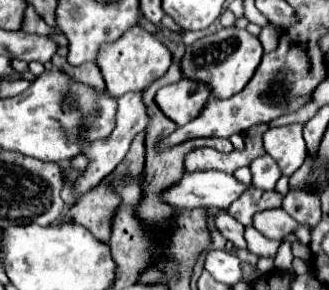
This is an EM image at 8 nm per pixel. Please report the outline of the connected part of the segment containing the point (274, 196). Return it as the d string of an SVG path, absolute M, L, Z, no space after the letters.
M251 188L247 190L241 198L237 198L231 206L229 206L229 214L239 220L243 226L251 226L253 224L253 216L257 212L269 210L269 208L277 208L281 206L281 196L277 192L267 192L267 190L259 190L259 188Z

